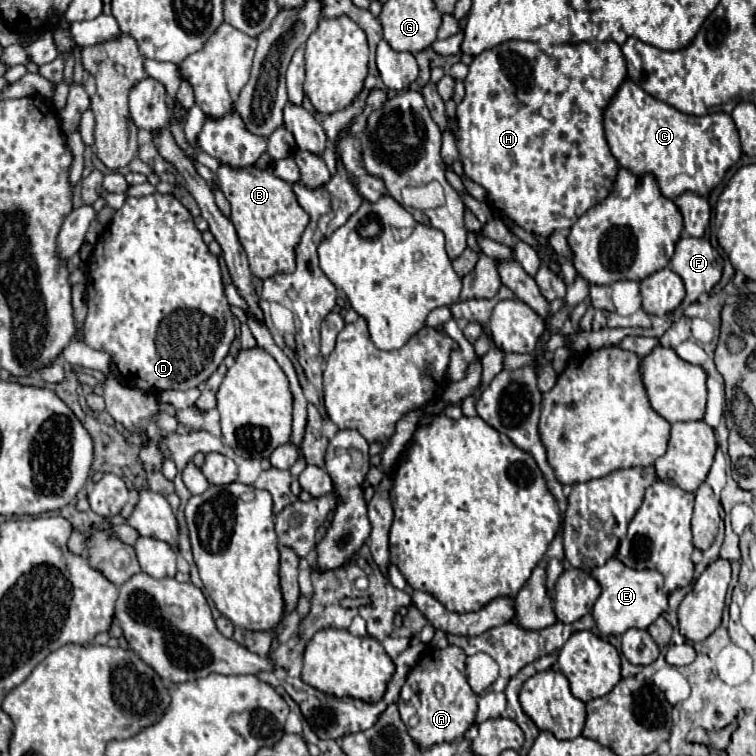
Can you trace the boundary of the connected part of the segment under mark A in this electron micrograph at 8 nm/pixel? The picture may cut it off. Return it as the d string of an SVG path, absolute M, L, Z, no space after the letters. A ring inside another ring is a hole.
M448 645L446 649L430 649L420 657L406 677L406 683L400 691L398 711L408 727L410 737L418 747L432 747L438 743L452 743L464 737L464 733L474 725L478 695L470 689L466 679L466 653L460 647ZM434 683L444 687L444 697L436 699Z

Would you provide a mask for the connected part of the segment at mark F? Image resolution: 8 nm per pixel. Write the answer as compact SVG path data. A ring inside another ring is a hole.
M682 237L676 243L676 251L670 259L672 271L676 275L682 277L684 285L686 285L686 301L696 301L702 293L710 293L712 287L720 281L722 277L722 257L720 253L712 247L710 241L706 237Z

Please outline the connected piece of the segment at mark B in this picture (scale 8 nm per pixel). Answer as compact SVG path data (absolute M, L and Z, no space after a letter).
M220 165L216 169L216 179L224 197L232 205L232 223L248 255L252 275L268 279L274 273L294 271L294 247L298 245L310 217L298 205L292 185L258 167L232 169L228 165Z

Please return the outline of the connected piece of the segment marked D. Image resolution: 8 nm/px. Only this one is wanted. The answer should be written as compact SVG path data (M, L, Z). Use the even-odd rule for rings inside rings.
M174 195L126 197L126 203L114 213L88 259L86 291L88 317L84 321L84 341L92 349L108 351L122 377L142 391L184 391L202 385L218 369L234 341L234 315L224 295L218 259L210 257L192 215Z

